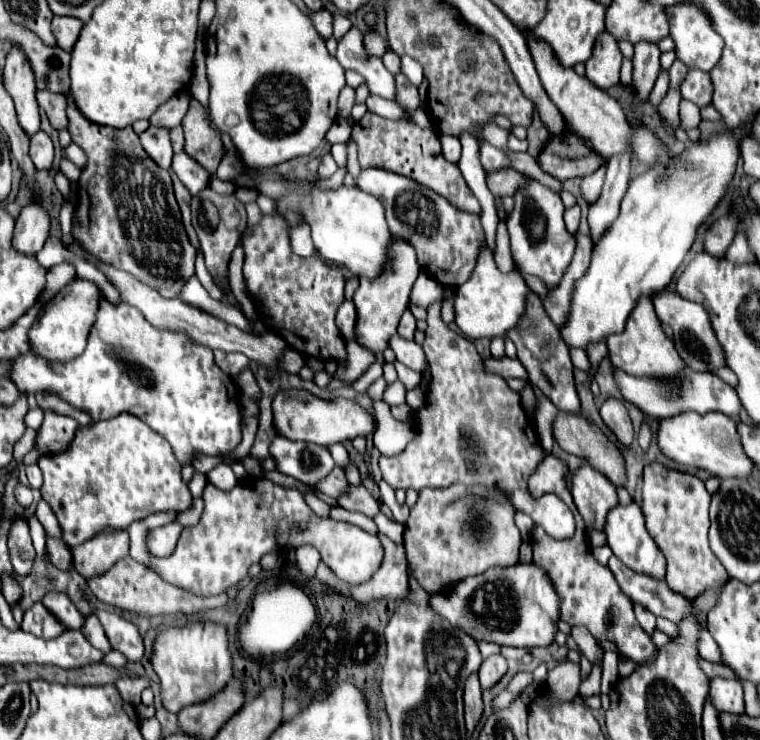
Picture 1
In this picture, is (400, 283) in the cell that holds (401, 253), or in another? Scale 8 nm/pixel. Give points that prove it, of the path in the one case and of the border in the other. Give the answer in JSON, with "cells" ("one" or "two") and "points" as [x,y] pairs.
{"cells":"one","points":[[405,268]]}

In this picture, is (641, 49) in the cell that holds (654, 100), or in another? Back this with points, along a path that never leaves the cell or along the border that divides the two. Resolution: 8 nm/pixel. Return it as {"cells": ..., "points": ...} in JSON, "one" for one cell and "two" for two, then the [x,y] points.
{"cells":"two","points":[[647,101],[649,95],[651,94],[651,91],[653,90],[657,77],[659,76],[662,70]]}

